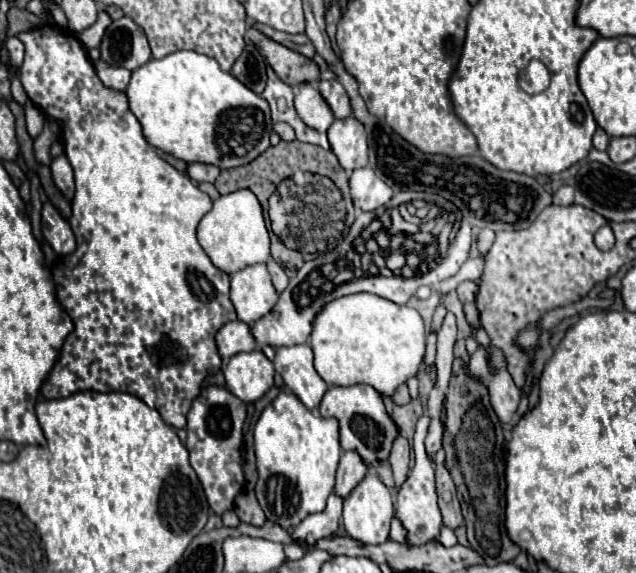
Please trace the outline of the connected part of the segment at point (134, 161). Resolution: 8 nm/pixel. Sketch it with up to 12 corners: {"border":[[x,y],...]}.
{"border":[[58,24],[22,86],[62,126],[74,330],[40,386],[174,428],[222,368],[212,200]]}

